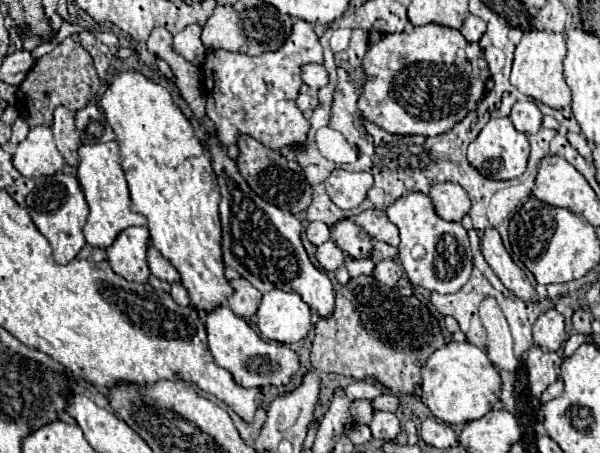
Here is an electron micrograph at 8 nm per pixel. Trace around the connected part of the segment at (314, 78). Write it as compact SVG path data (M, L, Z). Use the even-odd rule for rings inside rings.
M305 64L301 68L301 78L311 90L319 90L327 84L327 72L321 64Z

